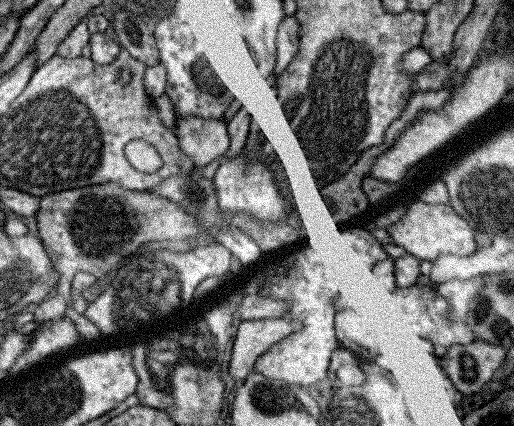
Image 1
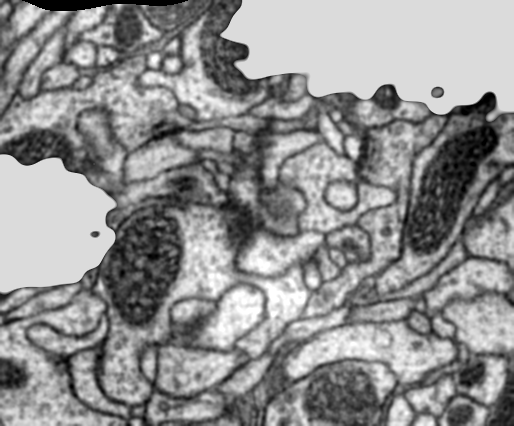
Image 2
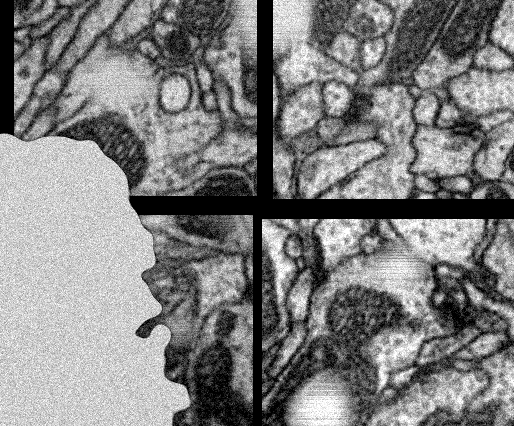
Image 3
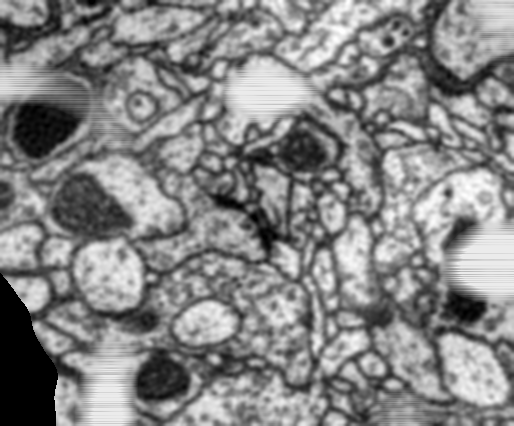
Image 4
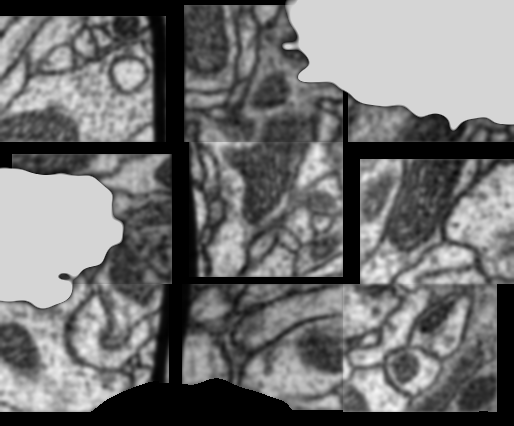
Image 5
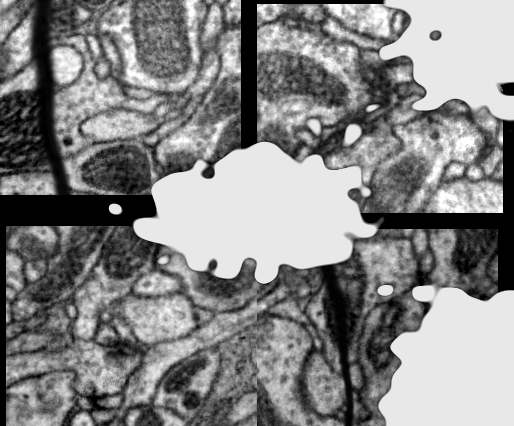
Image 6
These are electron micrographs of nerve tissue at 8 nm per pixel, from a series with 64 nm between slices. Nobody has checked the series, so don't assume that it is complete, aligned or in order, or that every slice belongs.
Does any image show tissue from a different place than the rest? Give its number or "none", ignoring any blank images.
4

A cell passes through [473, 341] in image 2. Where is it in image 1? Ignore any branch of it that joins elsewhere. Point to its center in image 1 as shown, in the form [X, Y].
[425, 231]

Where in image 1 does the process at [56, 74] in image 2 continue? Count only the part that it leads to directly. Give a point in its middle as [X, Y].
[78, 39]

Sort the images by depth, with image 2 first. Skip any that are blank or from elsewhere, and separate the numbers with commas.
2, 5, 6, 3, 1

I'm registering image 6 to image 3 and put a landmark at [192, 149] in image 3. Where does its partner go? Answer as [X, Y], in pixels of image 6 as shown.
[84, 122]

